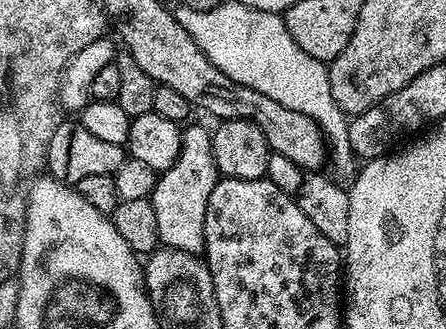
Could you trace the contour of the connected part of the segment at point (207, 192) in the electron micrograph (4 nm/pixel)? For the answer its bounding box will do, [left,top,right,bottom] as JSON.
[149,123,220,256]

